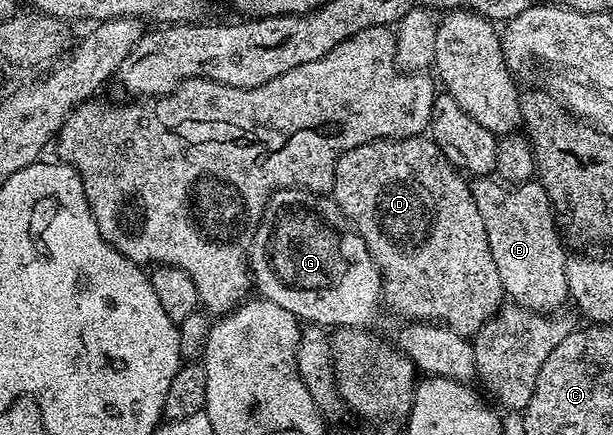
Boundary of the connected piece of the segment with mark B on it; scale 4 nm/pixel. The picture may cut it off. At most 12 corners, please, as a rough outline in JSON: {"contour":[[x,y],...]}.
{"contour":[[471,187],[516,307],[553,314],[569,264],[547,190]]}

